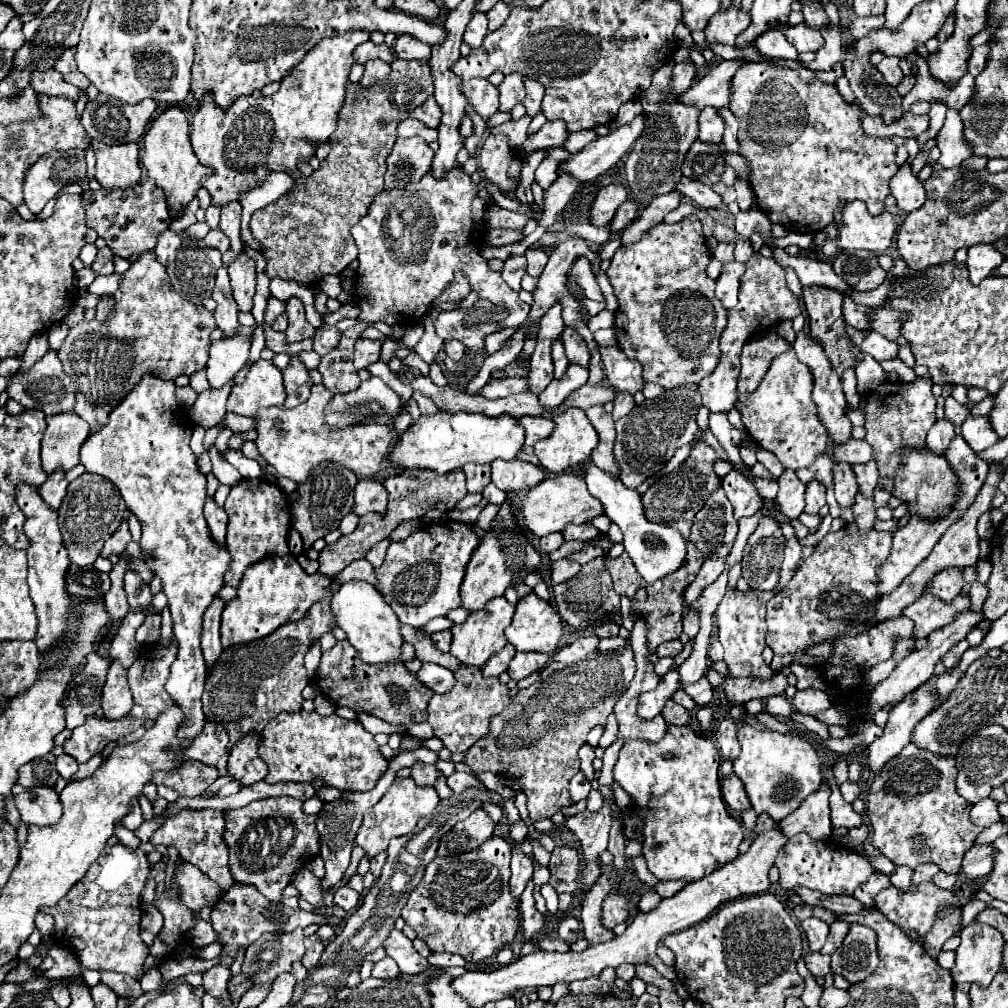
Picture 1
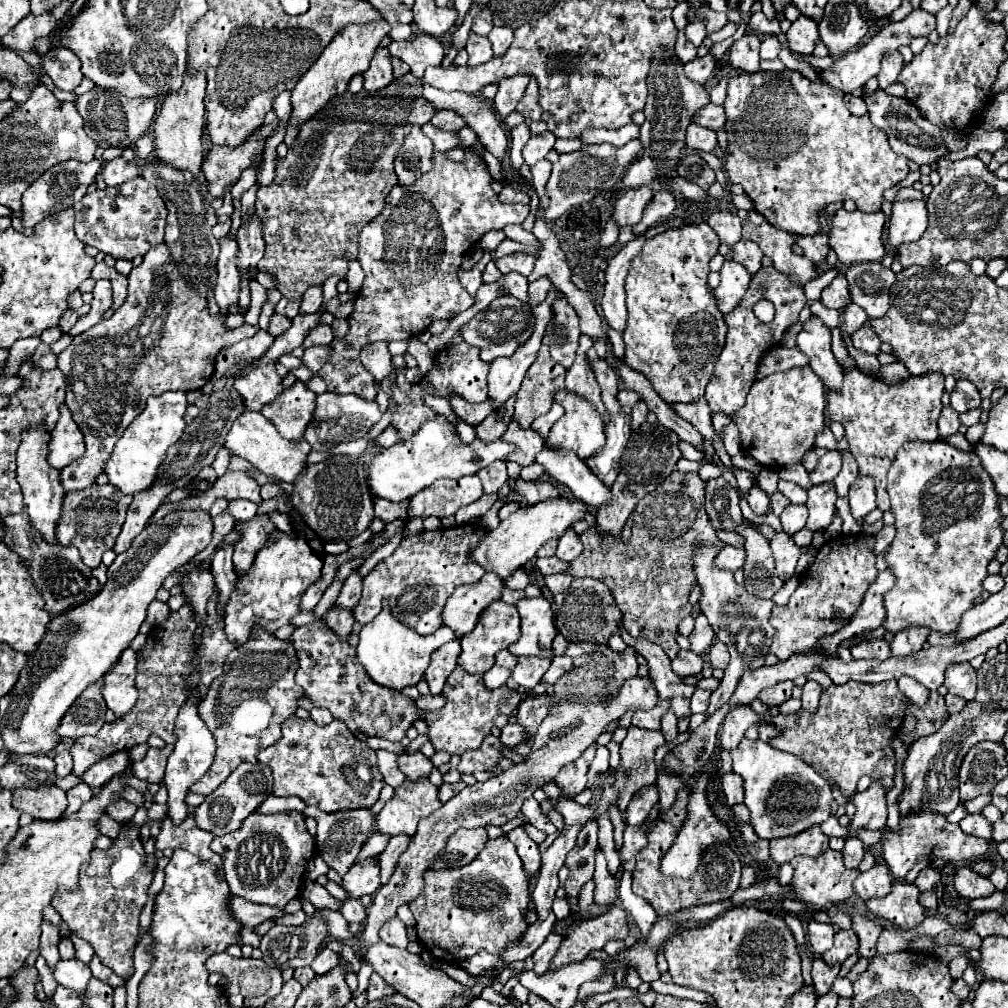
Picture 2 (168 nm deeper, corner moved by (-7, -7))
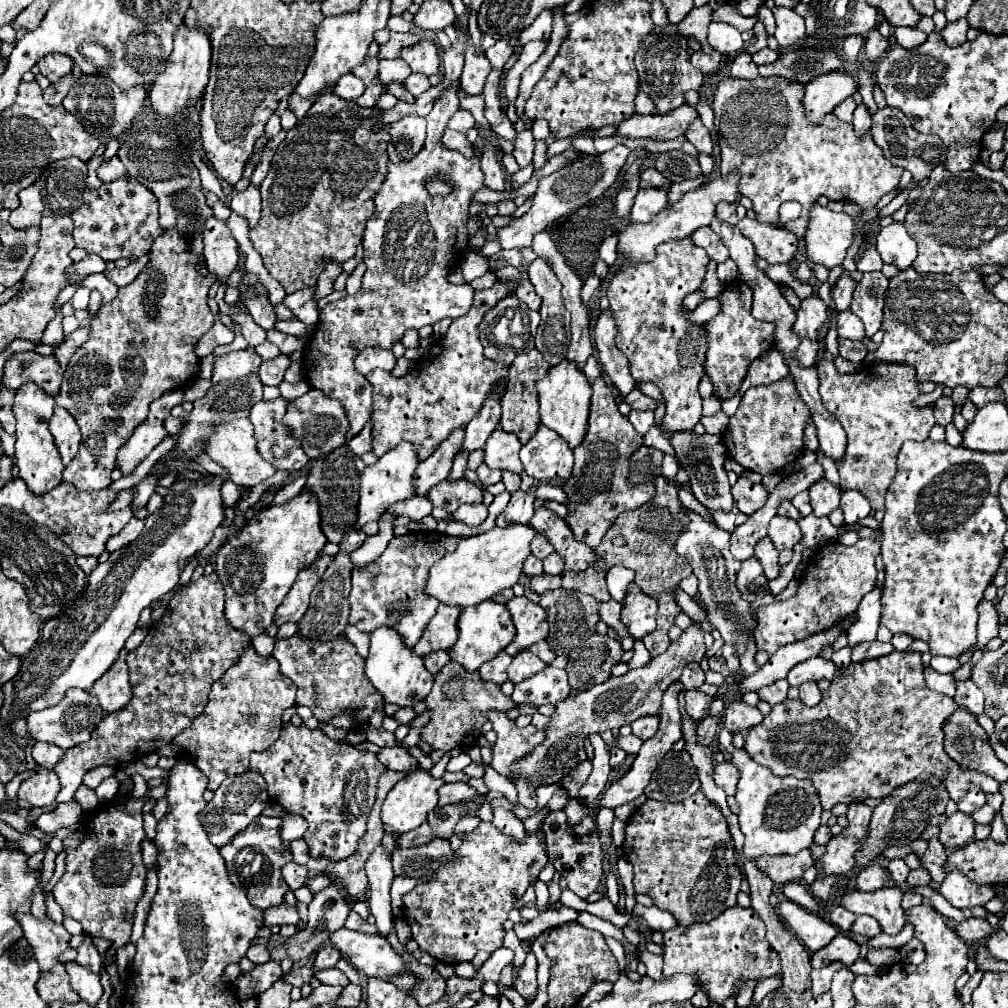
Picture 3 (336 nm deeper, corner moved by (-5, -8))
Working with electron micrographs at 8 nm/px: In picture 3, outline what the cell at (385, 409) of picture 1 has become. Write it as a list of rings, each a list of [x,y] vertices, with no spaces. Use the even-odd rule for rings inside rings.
[[[310,389],[306,395],[290,401],[282,425],[300,441],[304,453],[310,459],[316,459],[340,447],[344,443],[344,433],[348,431],[348,421],[344,421],[344,409],[340,409],[340,403],[336,399],[324,397],[324,393],[318,389]]]

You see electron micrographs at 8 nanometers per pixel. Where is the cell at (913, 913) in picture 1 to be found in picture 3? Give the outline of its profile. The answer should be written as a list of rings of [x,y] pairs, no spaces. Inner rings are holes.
[[[884,887],[872,893],[852,889],[840,897],[842,907],[856,915],[872,915],[888,935],[896,935],[904,927],[904,909],[900,901],[902,889],[898,887]]]

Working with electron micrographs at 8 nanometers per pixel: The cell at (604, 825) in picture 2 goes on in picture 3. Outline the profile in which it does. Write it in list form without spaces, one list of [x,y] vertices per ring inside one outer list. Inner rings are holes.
[[[616,873],[606,875],[606,895],[608,895],[610,903],[616,907],[618,905],[618,877],[616,877]]]

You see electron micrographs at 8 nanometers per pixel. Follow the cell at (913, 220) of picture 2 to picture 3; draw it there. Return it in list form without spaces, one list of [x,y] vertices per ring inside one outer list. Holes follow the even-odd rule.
[[[892,223],[890,227],[880,229],[876,237],[876,249],[884,263],[896,265],[900,271],[906,271],[916,259],[916,241],[908,237],[908,231],[902,223]]]

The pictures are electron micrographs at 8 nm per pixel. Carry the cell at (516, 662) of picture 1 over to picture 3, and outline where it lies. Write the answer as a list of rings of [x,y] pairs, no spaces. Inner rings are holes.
[[[522,651],[522,653],[518,653],[518,655],[512,659],[512,663],[510,663],[510,667],[508,667],[508,679],[510,679],[512,683],[520,683],[520,681],[524,681],[524,679],[536,675],[536,673],[542,671],[544,667],[546,667],[546,663],[544,663],[540,657],[536,657],[536,655],[530,653],[530,651]]]

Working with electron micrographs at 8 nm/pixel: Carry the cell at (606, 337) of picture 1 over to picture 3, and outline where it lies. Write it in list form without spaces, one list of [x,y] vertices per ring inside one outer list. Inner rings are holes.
[[[590,356],[583,368],[585,375],[587,376],[590,383],[593,383],[597,377],[599,377],[602,372],[600,369],[600,364],[594,356]]]

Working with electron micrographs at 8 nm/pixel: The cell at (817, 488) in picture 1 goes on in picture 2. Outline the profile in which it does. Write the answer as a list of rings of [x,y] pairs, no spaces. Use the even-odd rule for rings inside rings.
[[[824,482],[824,484],[818,484],[818,486],[812,486],[808,490],[808,510],[810,510],[810,516],[808,516],[808,522],[806,522],[806,528],[810,530],[820,530],[820,528],[826,528],[832,518],[834,518],[834,510],[836,510],[836,492],[834,492],[834,486],[830,482]]]

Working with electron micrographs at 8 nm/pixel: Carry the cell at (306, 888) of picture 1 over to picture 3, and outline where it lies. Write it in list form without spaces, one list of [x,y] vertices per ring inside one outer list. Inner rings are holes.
[[[346,927],[330,933],[330,943],[342,951],[342,955],[358,969],[362,971],[366,977],[380,977],[384,981],[392,981],[402,993],[410,993],[412,985],[416,985],[416,977],[412,977],[408,973],[408,967],[404,965],[404,961],[398,957],[398,953],[392,949],[392,945],[388,943],[386,937],[380,935],[366,935],[366,933],[356,933],[350,931]]]

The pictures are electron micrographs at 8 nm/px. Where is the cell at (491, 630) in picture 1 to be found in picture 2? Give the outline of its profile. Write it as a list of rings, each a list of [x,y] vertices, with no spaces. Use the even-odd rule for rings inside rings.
[[[498,600],[486,608],[486,612],[480,616],[476,628],[460,638],[462,654],[458,656],[458,666],[462,666],[468,674],[488,672],[494,664],[494,656],[500,650],[508,648],[512,642],[516,642],[518,636],[520,636],[520,614],[516,610],[516,606],[510,606],[502,600]]]

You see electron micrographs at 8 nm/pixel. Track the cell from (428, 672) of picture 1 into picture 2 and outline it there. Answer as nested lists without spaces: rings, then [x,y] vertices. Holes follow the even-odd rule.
[[[426,694],[426,696],[418,696],[418,708],[422,710],[438,710],[446,704],[446,696],[444,694]]]

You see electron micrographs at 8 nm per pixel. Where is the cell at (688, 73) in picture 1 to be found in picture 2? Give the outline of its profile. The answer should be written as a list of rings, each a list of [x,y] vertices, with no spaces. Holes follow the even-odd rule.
[[[706,54],[704,58],[694,58],[688,64],[684,64],[686,76],[698,84],[704,84],[712,76],[714,68],[716,68],[716,60],[712,54]]]

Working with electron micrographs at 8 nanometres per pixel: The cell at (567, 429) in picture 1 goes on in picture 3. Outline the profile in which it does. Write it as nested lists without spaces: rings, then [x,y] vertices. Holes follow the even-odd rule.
[[[562,359],[558,365],[548,369],[548,373],[536,383],[536,387],[538,387],[538,395],[540,395],[542,425],[556,431],[574,449],[584,439],[586,425],[588,425],[588,409],[590,409],[590,397],[592,397],[590,381],[576,367],[574,361]]]

